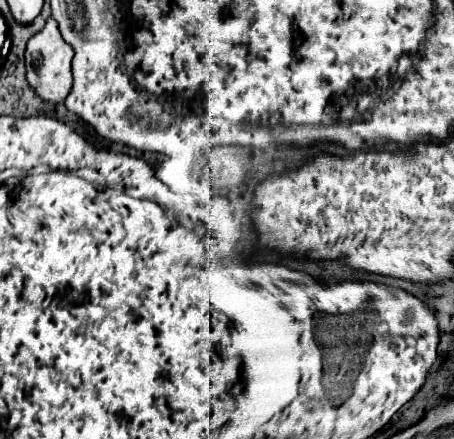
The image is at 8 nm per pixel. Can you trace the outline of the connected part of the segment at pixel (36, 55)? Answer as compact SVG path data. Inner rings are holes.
M48 17L46 25L30 37L28 47L26 47L26 77L28 83L34 87L34 91L50 101L50 103L60 103L66 99L70 87L72 87L72 73L70 73L70 61L72 61L72 47L62 39L60 31L58 31L58 23Z

